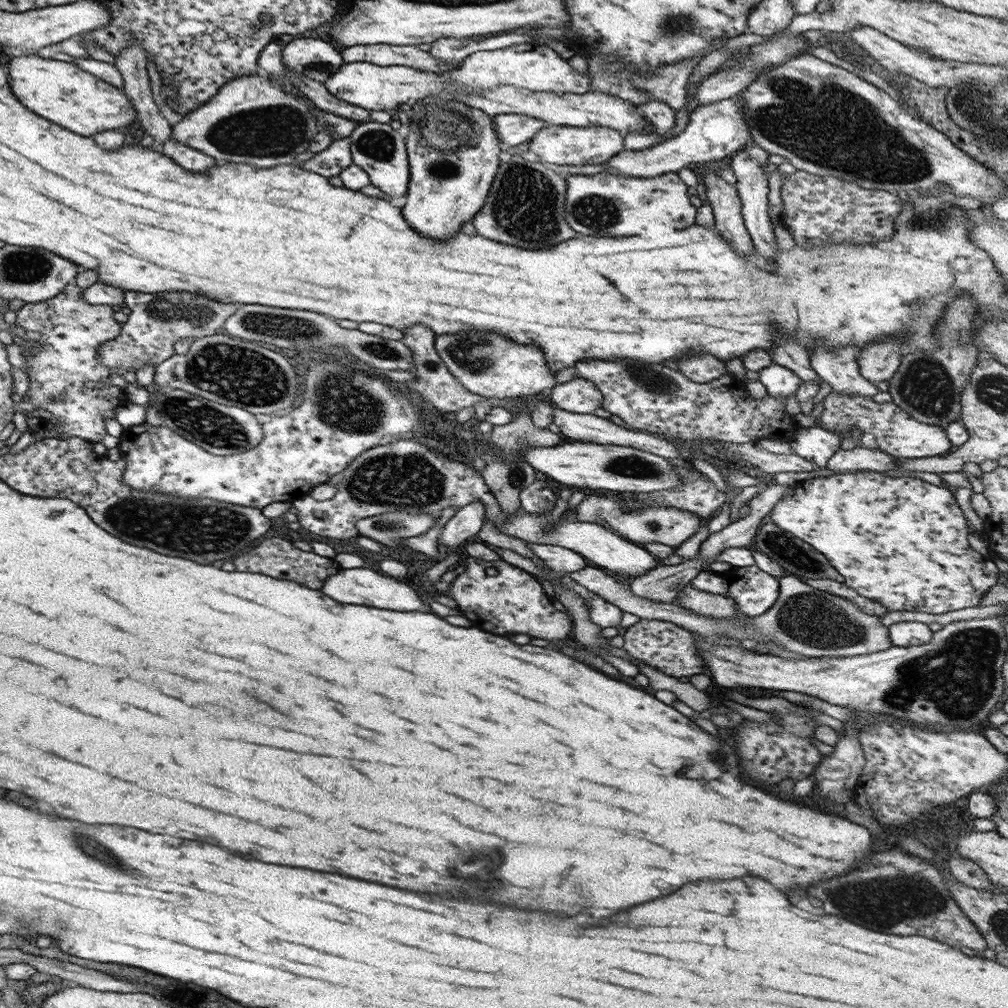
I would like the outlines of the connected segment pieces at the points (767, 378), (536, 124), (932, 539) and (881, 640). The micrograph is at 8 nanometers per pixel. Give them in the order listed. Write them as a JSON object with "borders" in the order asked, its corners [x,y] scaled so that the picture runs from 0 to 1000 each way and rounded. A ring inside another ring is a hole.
{"borders":[[[[765,361],[752,367],[753,379],[759,384],[759,389],[767,395],[780,395],[787,392],[794,377],[789,370],[773,361]]],[[[497,113],[488,117],[491,134],[497,143],[511,145],[524,139],[535,129],[544,126],[543,123],[515,113]]],[[[851,467],[849,469],[830,469],[818,474],[805,474],[787,482],[787,490],[778,492],[771,497],[763,507],[763,519],[780,527],[793,536],[805,541],[813,548],[818,556],[830,565],[832,571],[837,573],[837,578],[849,589],[872,597],[882,606],[902,605],[902,607],[919,607],[920,609],[936,609],[941,605],[951,605],[959,601],[969,601],[979,584],[988,578],[989,565],[987,560],[977,555],[975,551],[966,547],[959,540],[959,531],[962,528],[955,509],[947,499],[946,492],[941,486],[932,482],[926,482],[916,476],[907,474],[883,474],[874,469],[863,467]]],[[[580,561],[576,565],[563,569],[568,577],[578,581],[600,597],[612,600],[617,607],[632,611],[634,614],[658,615],[666,617],[689,631],[702,633],[707,629],[721,631],[729,635],[743,635],[775,641],[781,647],[796,652],[840,652],[875,646],[883,642],[880,622],[872,617],[872,612],[858,609],[850,600],[838,593],[821,589],[803,581],[787,570],[778,570],[772,575],[770,597],[753,611],[739,614],[707,614],[682,606],[680,602],[668,598],[649,597],[642,593],[629,591],[624,580],[612,576],[608,570],[590,562]]]]}

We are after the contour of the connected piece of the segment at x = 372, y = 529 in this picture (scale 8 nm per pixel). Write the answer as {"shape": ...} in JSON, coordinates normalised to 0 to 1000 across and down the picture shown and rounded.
{"shape":[[[380,507],[372,512],[357,514],[351,522],[357,532],[363,532],[388,544],[398,544],[398,536],[418,532],[432,522],[433,515],[424,509]]]}

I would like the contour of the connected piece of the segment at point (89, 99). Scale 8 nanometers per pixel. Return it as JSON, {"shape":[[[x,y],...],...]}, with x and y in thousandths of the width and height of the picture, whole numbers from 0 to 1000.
{"shape":[[[37,55],[19,56],[11,58],[7,62],[9,67],[9,87],[11,93],[33,113],[43,115],[49,121],[55,121],[63,125],[64,129],[70,129],[74,133],[90,135],[100,129],[121,129],[132,122],[133,107],[123,95],[121,87],[114,87],[102,79],[94,77],[91,73],[80,69],[72,62],[63,62],[55,59],[45,59]]]}

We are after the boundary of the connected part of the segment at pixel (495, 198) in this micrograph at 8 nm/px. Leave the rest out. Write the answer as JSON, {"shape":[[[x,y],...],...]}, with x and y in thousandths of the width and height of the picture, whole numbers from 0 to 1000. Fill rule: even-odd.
{"shape":[[[507,154],[505,161],[495,162],[481,200],[467,216],[471,230],[491,240],[503,240],[527,248],[545,246],[568,236],[570,230],[561,222],[559,216],[559,179],[551,171],[537,165],[537,162],[523,161],[515,154]]]}

